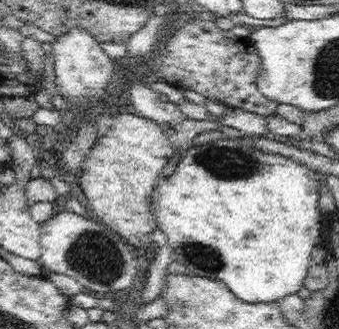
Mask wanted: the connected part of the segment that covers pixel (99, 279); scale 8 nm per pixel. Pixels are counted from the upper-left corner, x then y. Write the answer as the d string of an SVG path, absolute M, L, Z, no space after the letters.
M63 212L42 224L40 260L54 274L68 275L91 291L110 295L128 289L134 283L140 262L129 245L118 233L95 218L86 219Z

